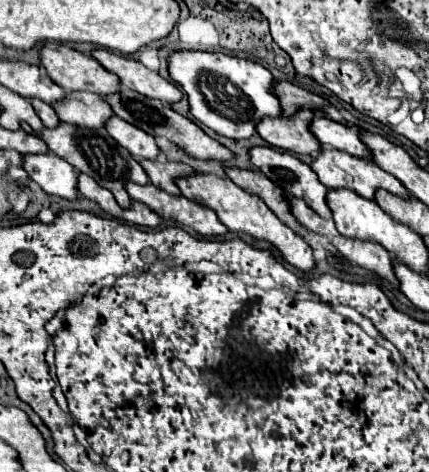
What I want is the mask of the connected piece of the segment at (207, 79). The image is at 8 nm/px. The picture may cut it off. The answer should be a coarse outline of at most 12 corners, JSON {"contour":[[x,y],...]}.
{"contour":[[177,52],[169,74],[191,114],[251,138],[283,116],[273,74],[253,60]]}

